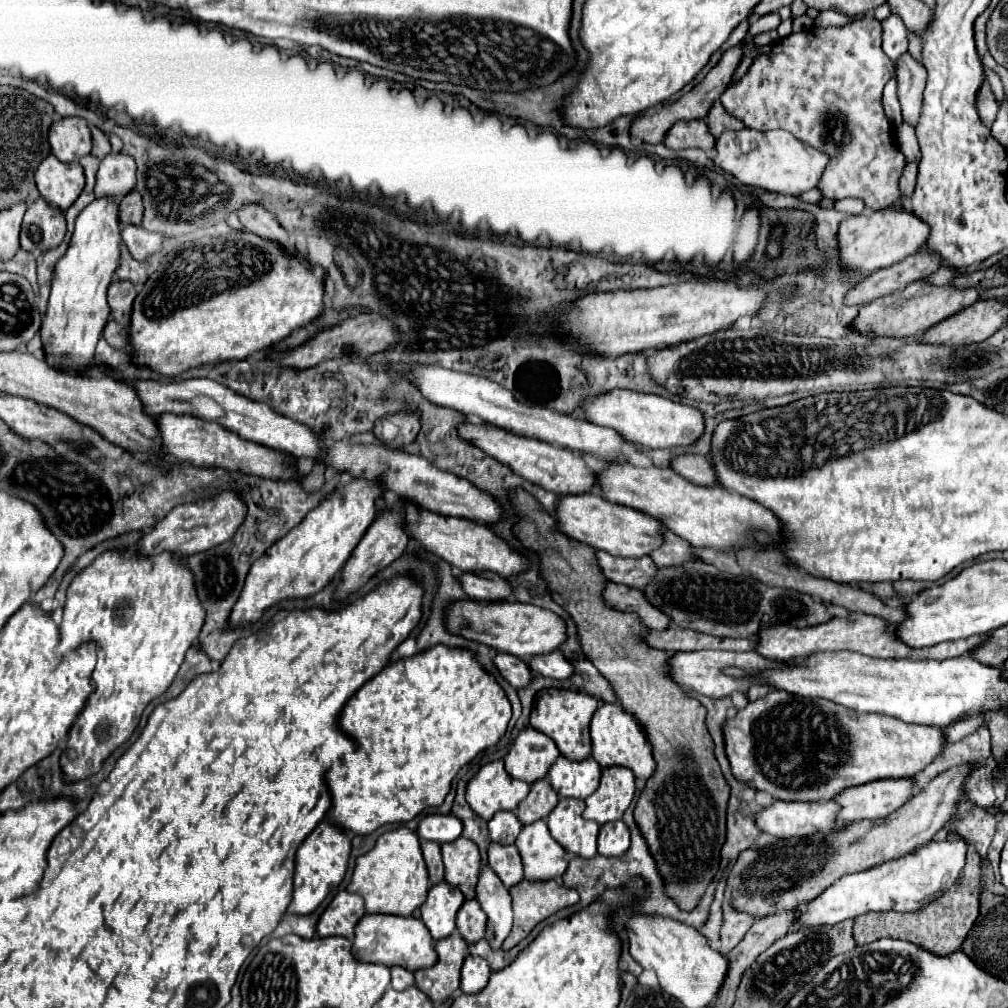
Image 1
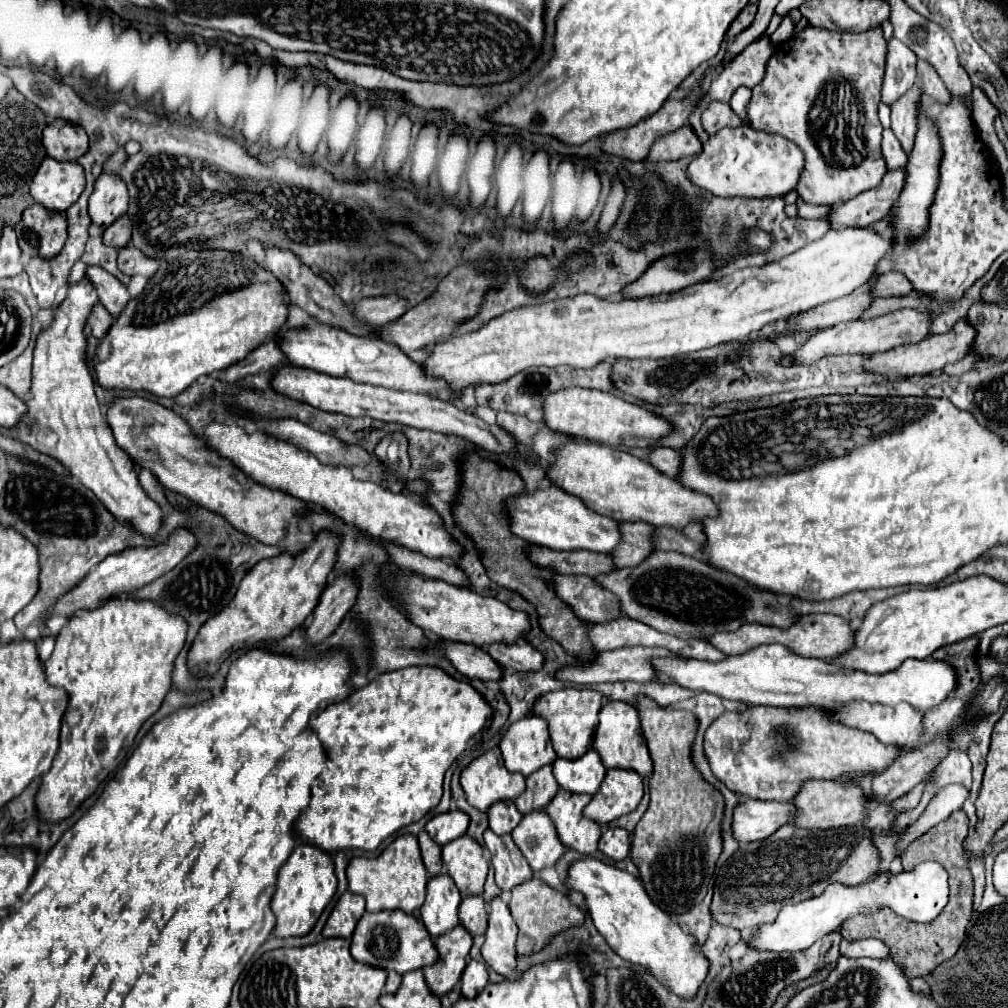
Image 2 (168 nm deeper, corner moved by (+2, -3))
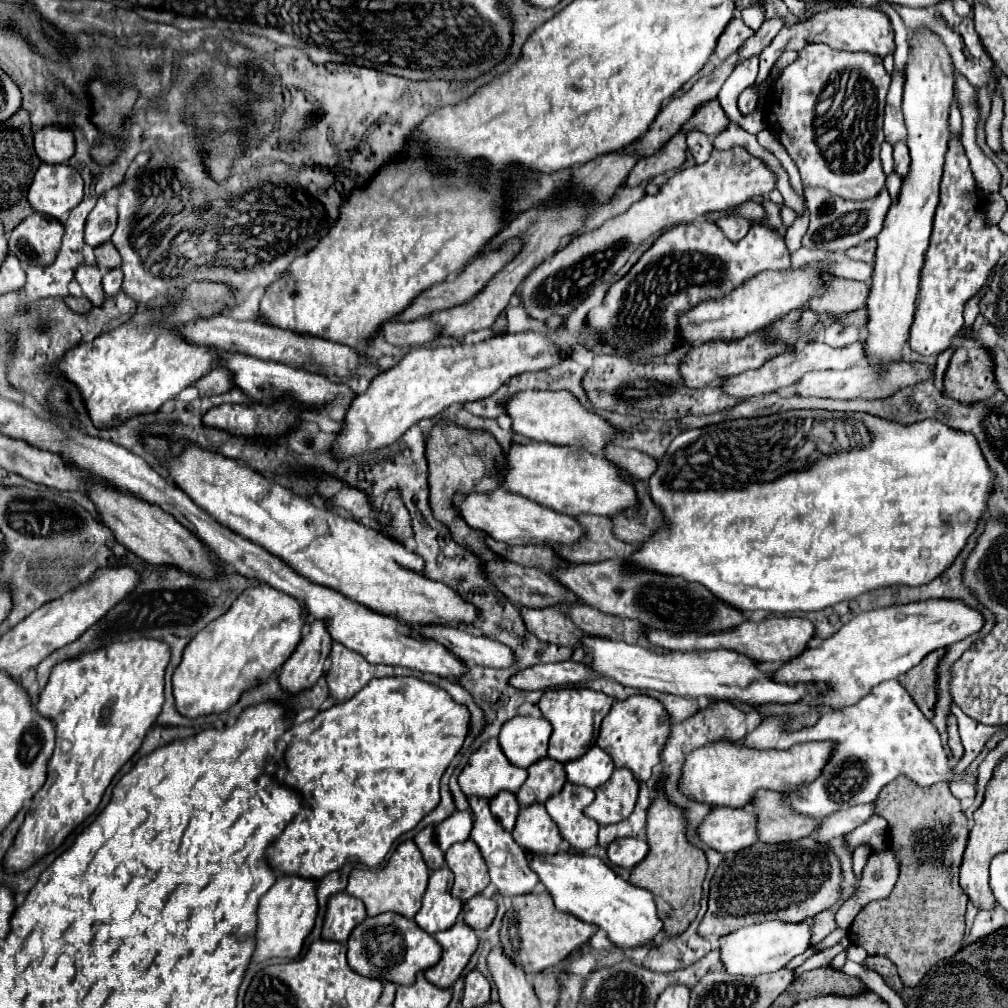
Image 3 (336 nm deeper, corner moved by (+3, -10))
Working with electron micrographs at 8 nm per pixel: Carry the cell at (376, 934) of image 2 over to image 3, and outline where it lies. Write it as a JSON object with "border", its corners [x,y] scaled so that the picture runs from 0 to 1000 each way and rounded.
{"border":[[[381,905],[375,909],[363,911],[359,917],[355,917],[349,923],[349,929],[345,931],[347,960],[351,964],[357,964],[359,968],[389,974],[389,976],[407,978],[413,966],[433,956],[437,948],[438,948],[438,940],[433,935],[433,931],[421,925],[411,913],[405,913],[393,905]]]}

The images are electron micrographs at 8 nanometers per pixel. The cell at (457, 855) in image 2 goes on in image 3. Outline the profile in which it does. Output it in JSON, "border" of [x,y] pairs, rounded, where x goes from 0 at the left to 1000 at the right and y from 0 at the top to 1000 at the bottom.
{"border":[[[470,833],[448,839],[442,845],[442,857],[450,865],[448,889],[456,891],[458,895],[476,887],[486,877],[484,859]]]}

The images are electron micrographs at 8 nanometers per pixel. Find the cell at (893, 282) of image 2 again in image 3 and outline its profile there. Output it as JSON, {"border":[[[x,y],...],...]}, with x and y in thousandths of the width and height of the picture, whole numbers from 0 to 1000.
{"border":[[[817,274],[817,282],[819,282],[817,292],[804,298],[804,308],[812,312],[845,310],[859,302],[863,286],[859,280],[849,280],[839,276],[829,278],[829,274]]]}

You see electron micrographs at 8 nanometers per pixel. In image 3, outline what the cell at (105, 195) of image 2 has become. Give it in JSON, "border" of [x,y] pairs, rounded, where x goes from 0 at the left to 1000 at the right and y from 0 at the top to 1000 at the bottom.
{"border":[[[103,194],[97,198],[95,206],[87,212],[83,226],[83,240],[91,246],[105,242],[115,228],[115,206],[107,204]]]}

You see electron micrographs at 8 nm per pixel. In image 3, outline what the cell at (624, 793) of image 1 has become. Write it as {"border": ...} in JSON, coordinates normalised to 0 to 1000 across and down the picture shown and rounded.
{"border":[[[611,762],[607,774],[603,774],[603,778],[595,778],[595,782],[589,786],[591,792],[585,800],[579,802],[579,808],[597,819],[613,817],[621,813],[629,804],[633,792],[633,776],[623,762]]]}

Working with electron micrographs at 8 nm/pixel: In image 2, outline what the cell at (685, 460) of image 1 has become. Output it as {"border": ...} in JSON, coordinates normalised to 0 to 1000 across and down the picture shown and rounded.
{"border":[[[650,443],[644,449],[644,459],[666,475],[672,475],[672,471],[676,469],[676,457],[678,451],[666,443]]]}

